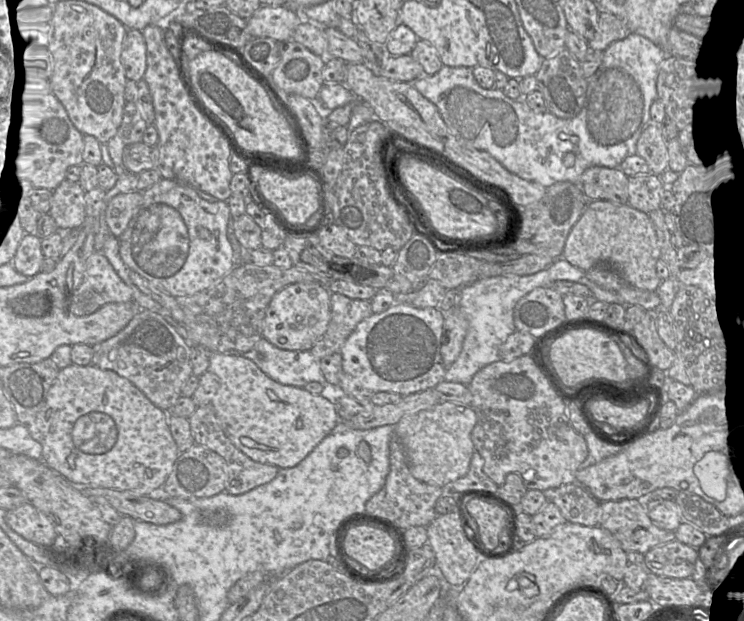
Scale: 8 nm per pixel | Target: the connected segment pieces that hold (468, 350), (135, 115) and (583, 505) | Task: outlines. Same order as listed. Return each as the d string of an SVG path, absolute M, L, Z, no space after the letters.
M558 258L546 269L532 275L495 276L477 280L458 291L458 306L468 319L468 331L458 358L447 369L444 381L468 385L474 375L485 366L499 360L499 349L508 336L516 331L513 310L516 303L532 290L547 287L556 281L572 281L588 287L592 298L609 304L625 305L616 292L601 288L587 277L587 273Z
M127 80L125 84L126 104L123 109L122 121L116 134L108 140L107 147L112 166L110 167L119 177L126 172L123 161L124 150L127 146L142 142L143 134L149 124L142 116L137 101L137 82Z
M564 484L555 488L552 492L552 501L548 502L559 508L566 522L588 527L600 525L600 502L579 484Z

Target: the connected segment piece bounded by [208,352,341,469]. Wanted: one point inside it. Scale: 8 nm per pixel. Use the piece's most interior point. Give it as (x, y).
(270, 422)

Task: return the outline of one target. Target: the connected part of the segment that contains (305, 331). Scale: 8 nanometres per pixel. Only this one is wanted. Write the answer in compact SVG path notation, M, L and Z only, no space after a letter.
M321 283L286 286L272 298L265 314L262 337L277 348L310 351L325 334L331 319L331 293Z

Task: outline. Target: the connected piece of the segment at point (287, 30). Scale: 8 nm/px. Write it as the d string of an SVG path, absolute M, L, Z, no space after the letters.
M262 5L252 16L245 19L246 33L250 38L269 37L278 42L290 40L301 23L294 8L286 6Z

